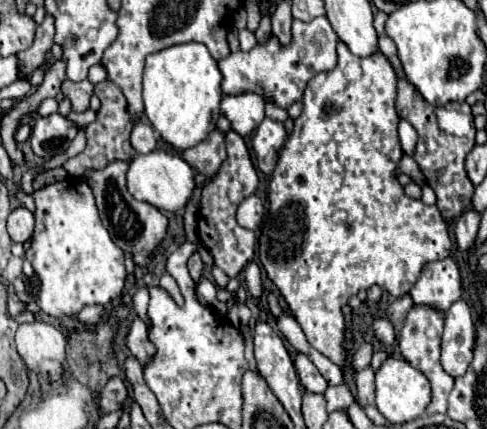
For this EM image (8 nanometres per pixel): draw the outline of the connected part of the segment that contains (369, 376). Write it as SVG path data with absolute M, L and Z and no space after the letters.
M367 366L367 368L359 370L355 376L355 382L357 382L357 402L361 406L373 404L375 402L375 372L373 372L373 368Z

